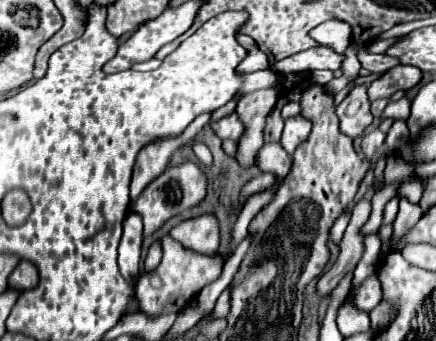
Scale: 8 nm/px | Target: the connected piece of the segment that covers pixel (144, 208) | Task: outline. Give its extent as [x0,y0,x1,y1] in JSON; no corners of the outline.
[131,161,207,235]

